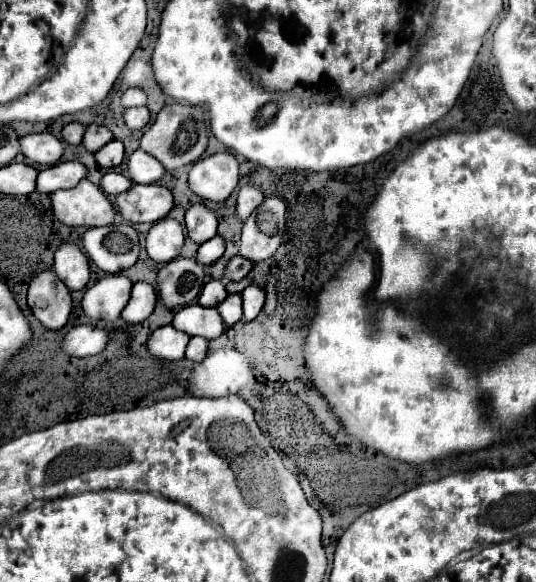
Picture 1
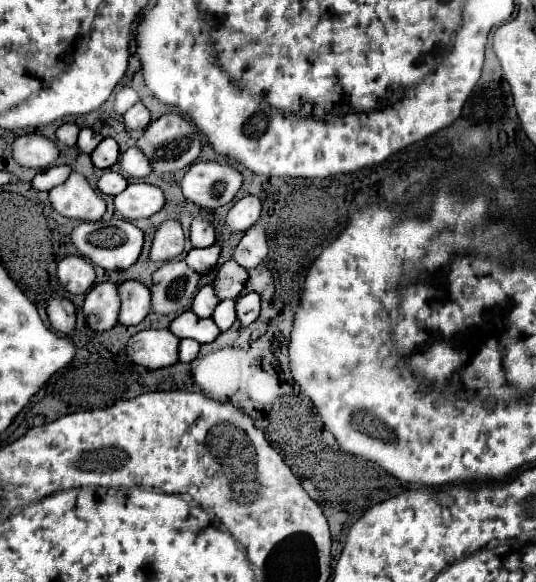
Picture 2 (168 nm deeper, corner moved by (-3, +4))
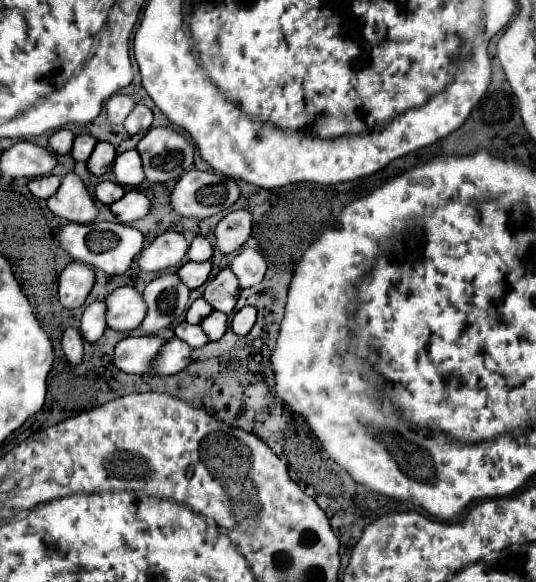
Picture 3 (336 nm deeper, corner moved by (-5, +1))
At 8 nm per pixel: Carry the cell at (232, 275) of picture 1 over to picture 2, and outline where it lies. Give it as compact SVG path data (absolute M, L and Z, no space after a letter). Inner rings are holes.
M228 259L216 275L216 281L214 281L216 295L220 299L236 299L244 289L246 279L248 279L248 271L240 267L234 259Z

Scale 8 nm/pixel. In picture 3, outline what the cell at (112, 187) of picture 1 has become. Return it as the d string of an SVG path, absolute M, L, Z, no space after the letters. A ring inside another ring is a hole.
M100 182L96 186L96 198L102 202L102 204L112 204L116 200L120 200L124 196L124 188L116 182Z

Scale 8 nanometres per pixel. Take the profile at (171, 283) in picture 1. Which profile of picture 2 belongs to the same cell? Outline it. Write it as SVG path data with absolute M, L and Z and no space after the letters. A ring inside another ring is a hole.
M184 259L166 261L160 269L156 269L152 279L152 311L168 315L190 309L192 299L198 291L200 275L192 271L184 263Z

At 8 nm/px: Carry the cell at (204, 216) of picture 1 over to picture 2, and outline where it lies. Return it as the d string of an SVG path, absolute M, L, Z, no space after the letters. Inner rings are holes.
M194 219L192 229L190 229L190 241L194 247L208 247L216 241L216 233L210 221L206 219Z

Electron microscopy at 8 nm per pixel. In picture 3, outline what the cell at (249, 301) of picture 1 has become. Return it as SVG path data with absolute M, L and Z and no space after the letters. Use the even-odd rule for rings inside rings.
M244 306L244 308L240 308L240 310L234 314L230 328L232 328L238 336L246 336L246 334L252 330L254 322L256 322L256 308L254 308L254 306Z

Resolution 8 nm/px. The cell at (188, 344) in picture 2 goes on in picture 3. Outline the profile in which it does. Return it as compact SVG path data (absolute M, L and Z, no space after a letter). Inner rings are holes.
M172 338L162 346L158 352L158 360L154 360L154 366L146 374L150 376L172 376L182 372L190 364L190 346L178 338Z

